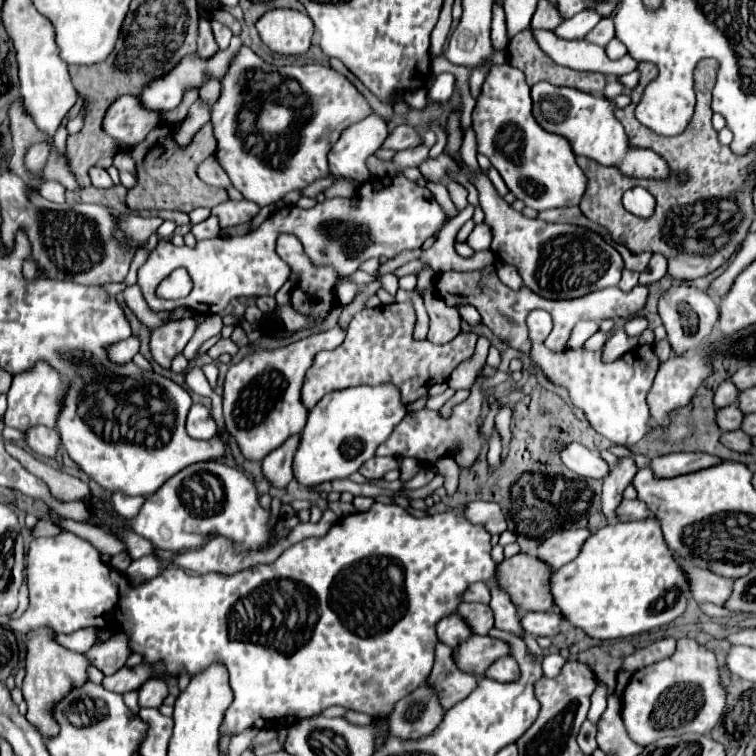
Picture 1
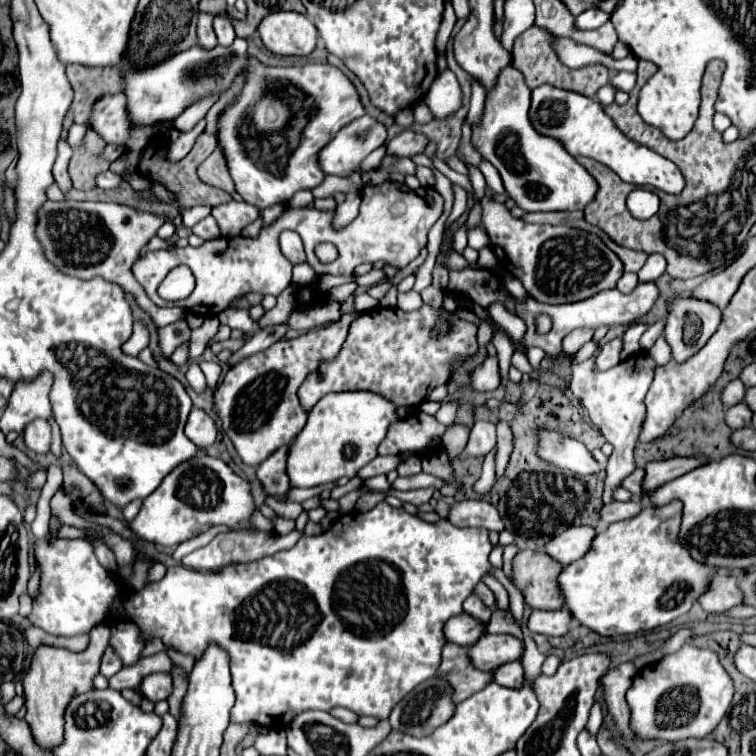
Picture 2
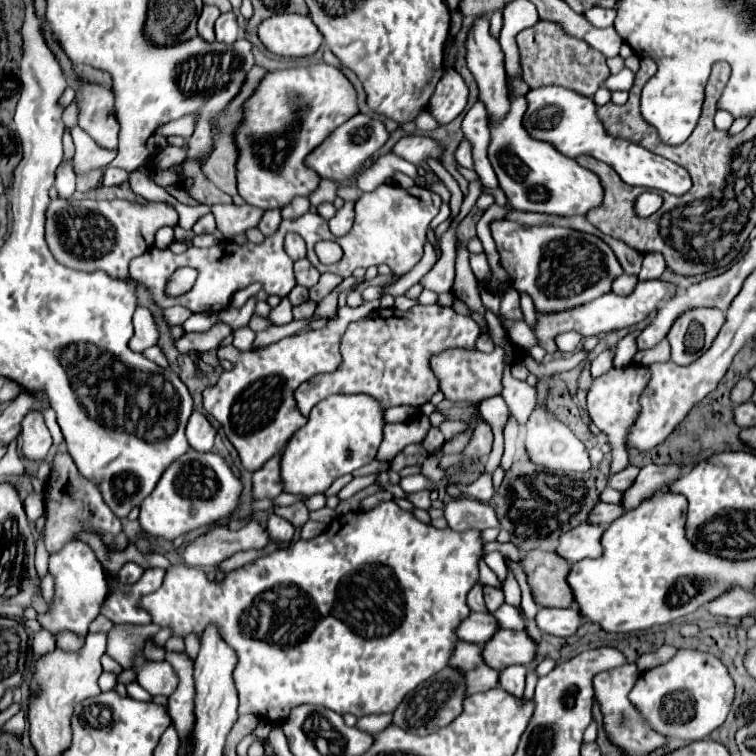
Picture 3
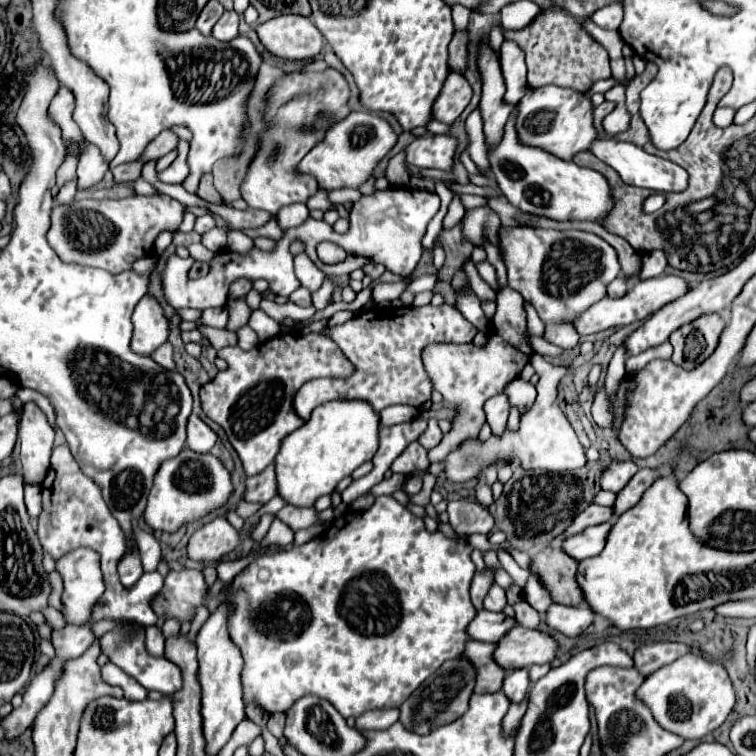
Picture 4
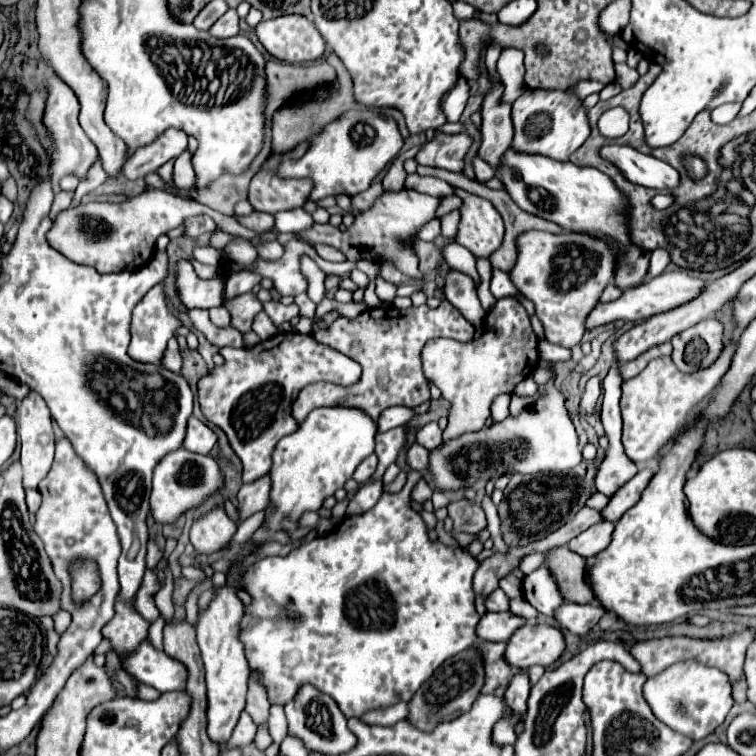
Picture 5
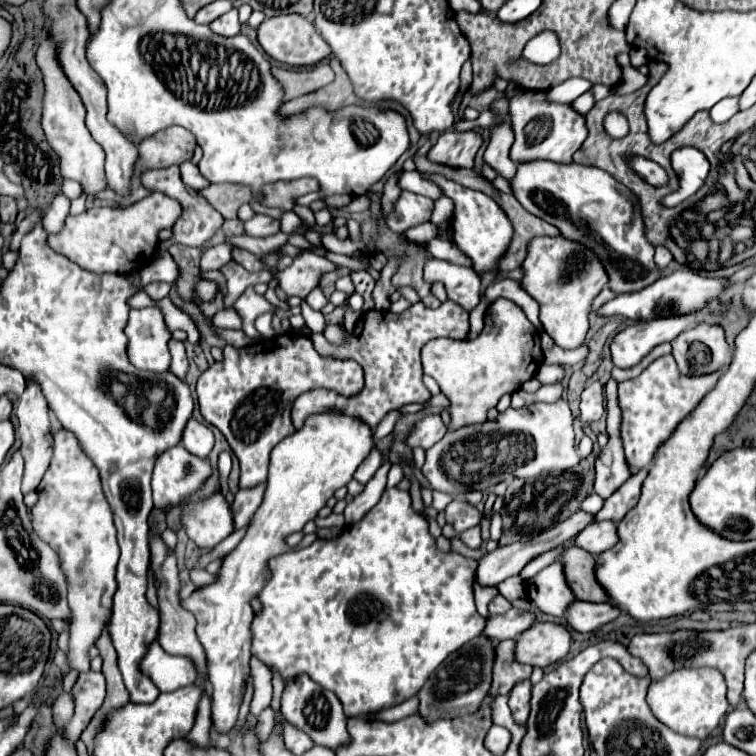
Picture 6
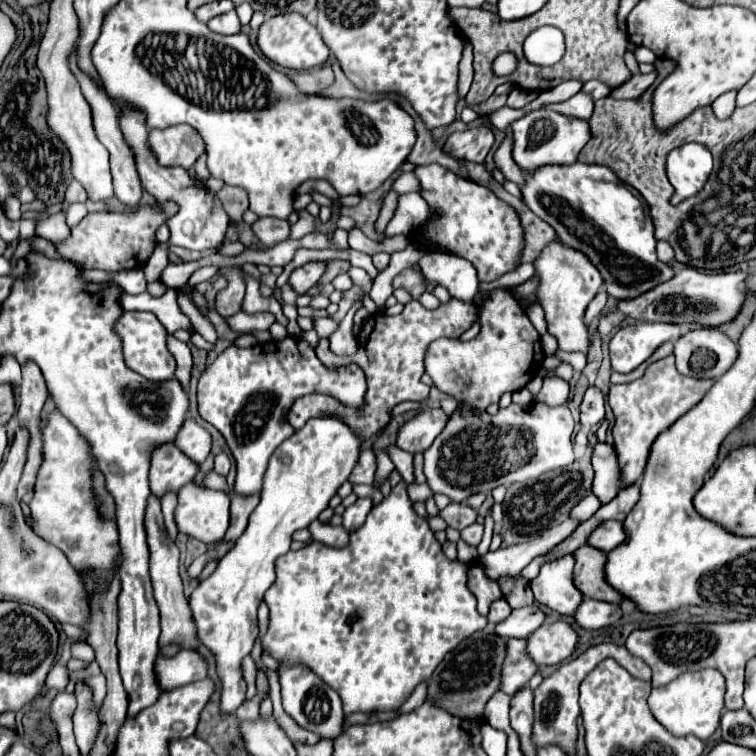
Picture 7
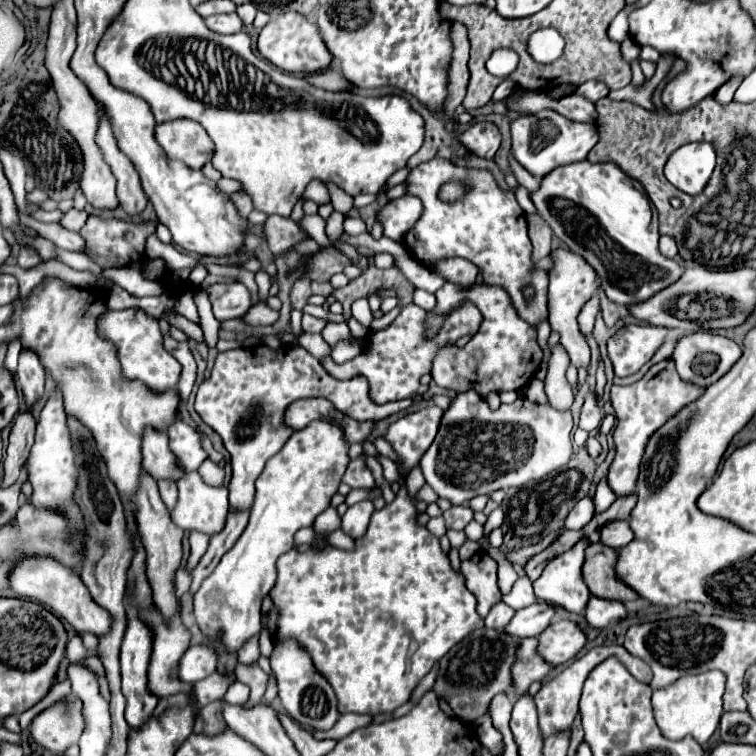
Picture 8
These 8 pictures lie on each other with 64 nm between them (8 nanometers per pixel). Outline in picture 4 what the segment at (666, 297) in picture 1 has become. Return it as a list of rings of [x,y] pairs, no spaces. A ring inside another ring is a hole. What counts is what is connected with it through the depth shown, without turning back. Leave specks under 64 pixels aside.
[[[704,314],[690,326],[682,326],[670,336],[670,344],[674,346],[672,360],[684,370],[694,370],[702,364],[710,354],[718,348],[720,334],[726,322],[718,314]]]

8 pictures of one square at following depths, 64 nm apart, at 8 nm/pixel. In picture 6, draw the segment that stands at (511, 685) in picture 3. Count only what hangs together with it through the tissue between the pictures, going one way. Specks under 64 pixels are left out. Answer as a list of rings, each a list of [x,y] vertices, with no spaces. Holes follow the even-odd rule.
[[[524,680],[520,682],[518,686],[514,686],[514,690],[510,692],[510,710],[512,710],[512,718],[516,724],[520,726],[526,726],[528,722],[528,716],[530,716],[530,680]]]

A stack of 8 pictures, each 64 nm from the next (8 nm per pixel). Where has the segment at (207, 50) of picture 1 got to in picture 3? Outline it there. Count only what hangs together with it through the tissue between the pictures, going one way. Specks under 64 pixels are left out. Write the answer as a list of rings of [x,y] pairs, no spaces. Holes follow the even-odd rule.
[[[204,6],[200,20],[198,20],[198,34],[204,40],[210,40],[210,42],[214,40],[214,22],[216,22],[218,16],[220,16],[218,6]]]

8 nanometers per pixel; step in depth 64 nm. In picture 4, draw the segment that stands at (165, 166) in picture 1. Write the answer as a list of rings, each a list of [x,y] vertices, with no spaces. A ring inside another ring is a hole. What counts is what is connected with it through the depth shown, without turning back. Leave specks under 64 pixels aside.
[[[206,174],[206,178],[202,178],[202,182],[200,182],[200,188],[198,188],[198,192],[196,192],[200,198],[204,198],[206,202],[212,202],[212,204],[218,204],[222,198],[218,196],[218,192],[214,190],[214,186],[212,186],[212,176],[210,174]]]

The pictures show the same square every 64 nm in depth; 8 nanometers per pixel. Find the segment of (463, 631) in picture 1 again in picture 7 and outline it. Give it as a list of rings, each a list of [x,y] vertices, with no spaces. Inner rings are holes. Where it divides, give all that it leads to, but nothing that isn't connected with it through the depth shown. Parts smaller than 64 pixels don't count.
[[[532,604],[512,610],[510,618],[506,618],[506,622],[500,622],[494,632],[502,634],[502,638],[528,638],[534,630],[544,624],[544,620],[546,614],[538,608],[538,604]]]

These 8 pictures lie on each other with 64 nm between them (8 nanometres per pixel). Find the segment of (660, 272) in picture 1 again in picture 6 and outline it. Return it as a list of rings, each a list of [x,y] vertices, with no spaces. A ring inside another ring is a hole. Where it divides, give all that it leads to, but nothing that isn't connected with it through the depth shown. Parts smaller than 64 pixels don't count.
[[[656,246],[656,256],[654,256],[654,262],[656,262],[656,266],[658,268],[666,268],[668,266],[668,262],[672,260],[672,254],[670,254],[670,250],[666,248],[666,246]]]

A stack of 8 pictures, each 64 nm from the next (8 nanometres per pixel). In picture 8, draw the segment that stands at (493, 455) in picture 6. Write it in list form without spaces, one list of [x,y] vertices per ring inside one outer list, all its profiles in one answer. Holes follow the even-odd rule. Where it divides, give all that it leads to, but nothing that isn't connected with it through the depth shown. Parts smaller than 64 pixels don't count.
[[[468,390],[452,398],[448,410],[440,420],[440,428],[432,446],[420,460],[420,468],[424,472],[426,484],[430,484],[440,498],[446,498],[454,504],[464,504],[474,496],[480,494],[490,496],[494,490],[500,488],[524,486],[530,480],[540,480],[552,470],[562,468],[572,456],[570,432],[572,432],[570,412],[558,412],[552,406],[530,404],[528,398],[518,398],[512,404],[500,404],[498,410],[490,410],[490,406],[482,402],[482,398],[474,390]]]

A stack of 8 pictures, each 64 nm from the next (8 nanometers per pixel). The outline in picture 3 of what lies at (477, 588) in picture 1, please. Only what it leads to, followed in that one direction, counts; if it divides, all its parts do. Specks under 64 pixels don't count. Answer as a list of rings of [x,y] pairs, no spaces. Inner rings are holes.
[[[486,586],[484,588],[484,600],[486,600],[486,608],[490,614],[494,614],[494,610],[498,610],[498,606],[504,604],[504,592],[500,588],[494,586]]]

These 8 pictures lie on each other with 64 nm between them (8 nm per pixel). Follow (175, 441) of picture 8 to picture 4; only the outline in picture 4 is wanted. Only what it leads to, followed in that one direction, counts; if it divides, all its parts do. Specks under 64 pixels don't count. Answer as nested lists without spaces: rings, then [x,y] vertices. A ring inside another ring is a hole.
[[[196,414],[188,418],[188,438],[186,438],[186,448],[206,454],[210,448],[216,444],[218,436],[206,422],[202,422]]]

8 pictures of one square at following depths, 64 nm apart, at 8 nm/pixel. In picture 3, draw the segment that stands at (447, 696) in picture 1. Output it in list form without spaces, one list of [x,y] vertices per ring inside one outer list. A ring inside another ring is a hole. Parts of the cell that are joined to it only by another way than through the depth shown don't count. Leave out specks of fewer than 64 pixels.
[[[458,642],[450,666],[458,666],[460,670],[466,670],[466,682],[468,682],[468,694],[474,692],[486,692],[498,686],[500,672],[490,668],[482,658],[482,646],[470,644],[470,642]]]

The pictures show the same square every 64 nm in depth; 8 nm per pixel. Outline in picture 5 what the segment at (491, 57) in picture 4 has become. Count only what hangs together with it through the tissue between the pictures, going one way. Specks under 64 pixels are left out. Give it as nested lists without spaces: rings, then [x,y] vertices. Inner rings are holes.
[[[494,84],[492,92],[484,98],[482,104],[482,146],[478,156],[486,160],[494,170],[498,170],[504,162],[504,152],[510,148],[514,130],[510,120],[512,106],[502,100],[502,86]]]

